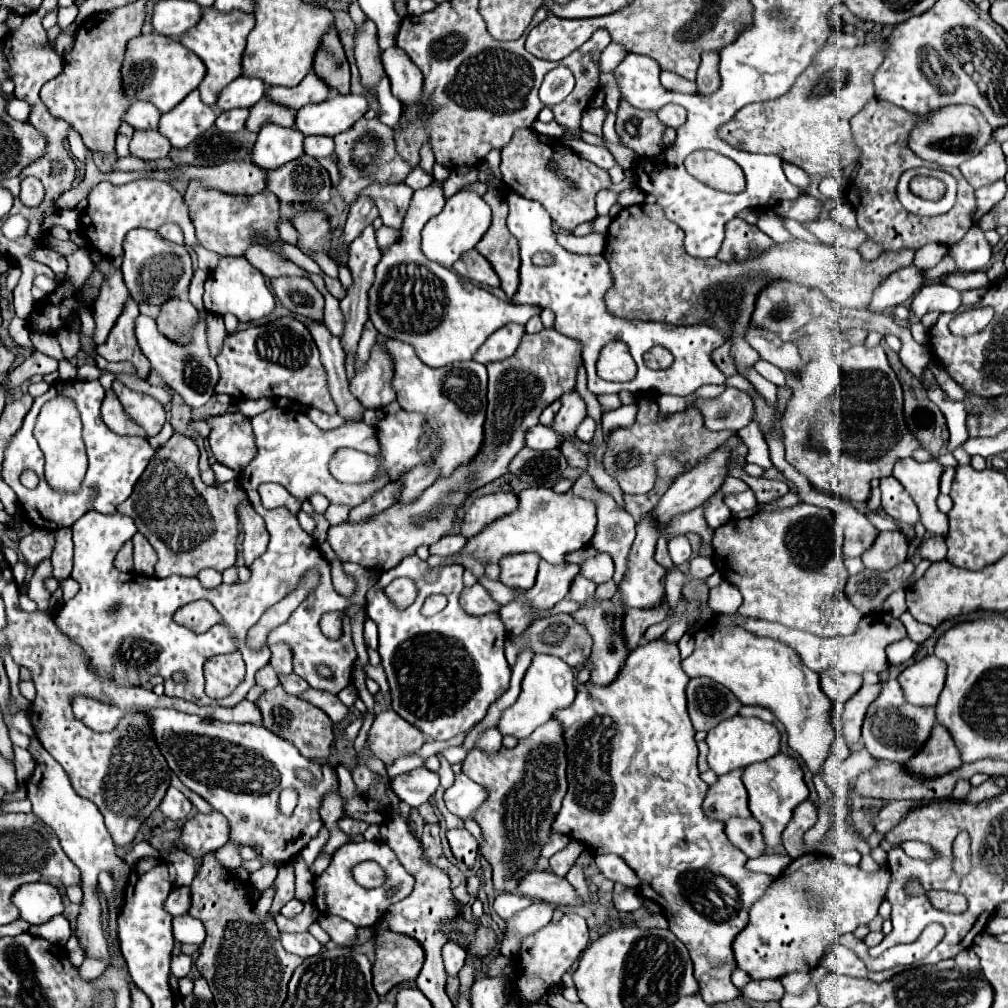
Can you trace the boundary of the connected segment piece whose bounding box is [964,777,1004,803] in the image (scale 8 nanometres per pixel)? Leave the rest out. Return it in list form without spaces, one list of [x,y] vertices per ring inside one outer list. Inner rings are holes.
[[[990,777],[990,779],[988,779],[988,781],[984,781],[982,785],[972,787],[964,801],[966,801],[966,803],[982,803],[982,801],[986,801],[986,799],[990,799],[990,797],[1000,795],[1002,791],[1004,791],[1004,789],[1000,789],[1000,787],[994,783],[994,779]]]

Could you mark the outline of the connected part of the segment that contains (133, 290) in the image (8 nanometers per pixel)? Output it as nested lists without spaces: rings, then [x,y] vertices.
[[[132,229],[126,235],[122,273],[130,297],[136,303],[152,303],[152,305],[162,305],[174,297],[180,297],[184,291],[188,291],[190,279],[194,275],[188,249],[184,245],[176,245],[162,239],[152,229]]]

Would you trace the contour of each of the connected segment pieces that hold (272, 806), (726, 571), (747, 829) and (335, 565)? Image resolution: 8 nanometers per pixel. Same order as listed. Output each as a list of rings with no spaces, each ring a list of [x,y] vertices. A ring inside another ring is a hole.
[[[152,709],[152,729],[154,737],[160,745],[162,755],[166,757],[170,769],[178,775],[178,779],[194,793],[198,793],[202,799],[206,799],[216,811],[220,811],[230,821],[230,839],[244,843],[244,845],[260,845],[264,859],[274,861],[290,861],[292,855],[302,851],[302,847],[308,845],[312,837],[320,831],[320,801],[330,789],[338,789],[336,775],[332,767],[320,765],[316,761],[310,761],[300,755],[300,751],[288,743],[286,739],[270,733],[262,725],[252,723],[220,723],[220,721],[204,721],[198,715],[186,715],[174,709]],[[298,769],[308,769],[314,775],[316,783],[300,783],[296,777]],[[286,787],[294,787],[300,793],[298,807],[290,817],[284,817],[278,809],[278,795]]]
[[[798,503],[782,511],[760,511],[746,519],[732,517],[718,527],[712,537],[714,565],[744,595],[738,615],[782,623],[818,637],[834,637],[836,631],[838,635],[850,635],[864,615],[842,593],[838,595],[838,575],[844,563],[834,523],[830,509]],[[830,615],[834,615],[834,625]]]
[[[748,817],[748,819],[730,819],[726,823],[726,835],[750,859],[760,857],[766,851],[762,825],[752,817]]]
[[[338,559],[330,563],[332,563],[332,581],[334,581],[336,591],[345,597],[351,597],[356,589],[354,579],[344,573]]]

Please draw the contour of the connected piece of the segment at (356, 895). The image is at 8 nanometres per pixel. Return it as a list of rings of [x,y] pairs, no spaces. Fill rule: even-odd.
[[[350,841],[334,853],[334,857],[330,861],[330,867],[314,879],[314,887],[316,887],[314,903],[320,911],[330,913],[330,915],[338,915],[338,917],[354,923],[356,927],[372,927],[382,919],[388,905],[392,905],[394,901],[400,901],[400,899],[404,899],[412,893],[414,877],[402,867],[396,853],[384,841],[360,841],[360,843]],[[362,861],[376,861],[386,873],[386,883],[376,887],[376,889],[360,887],[352,877],[352,869],[354,869],[354,865],[358,865]],[[392,887],[400,887],[400,889],[392,899],[386,899],[386,891],[392,889]]]

